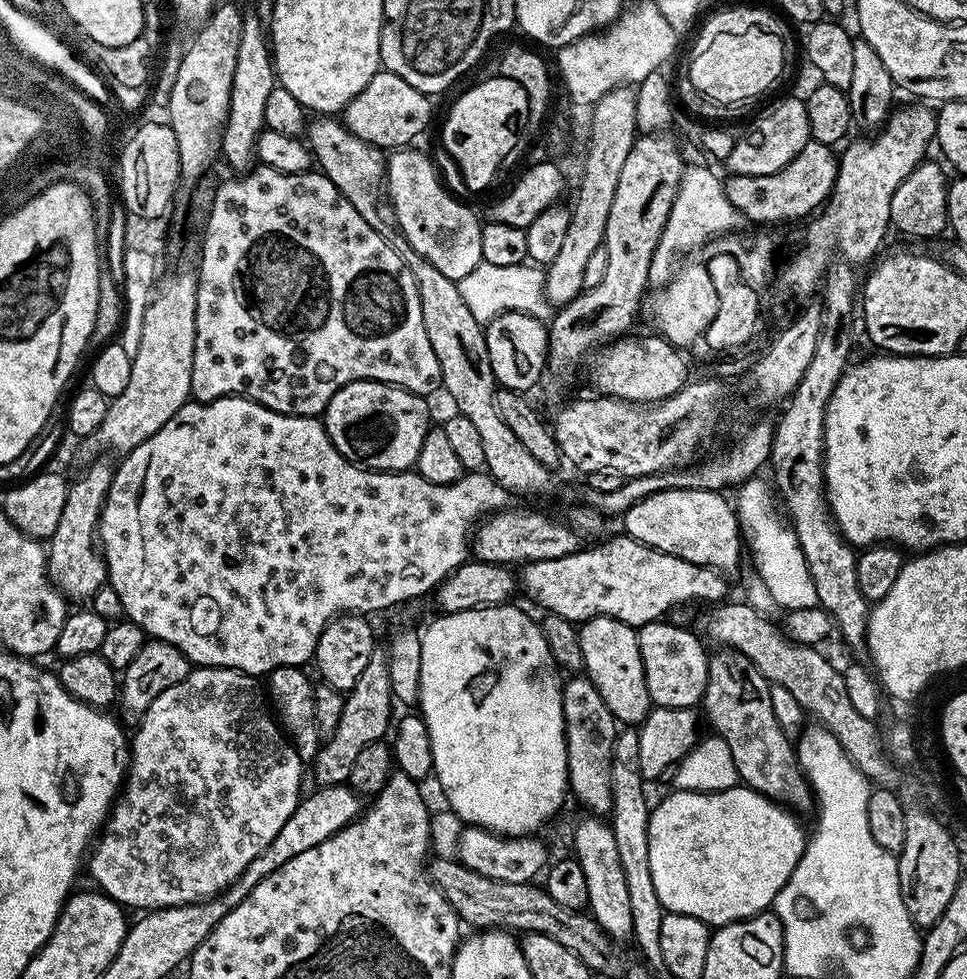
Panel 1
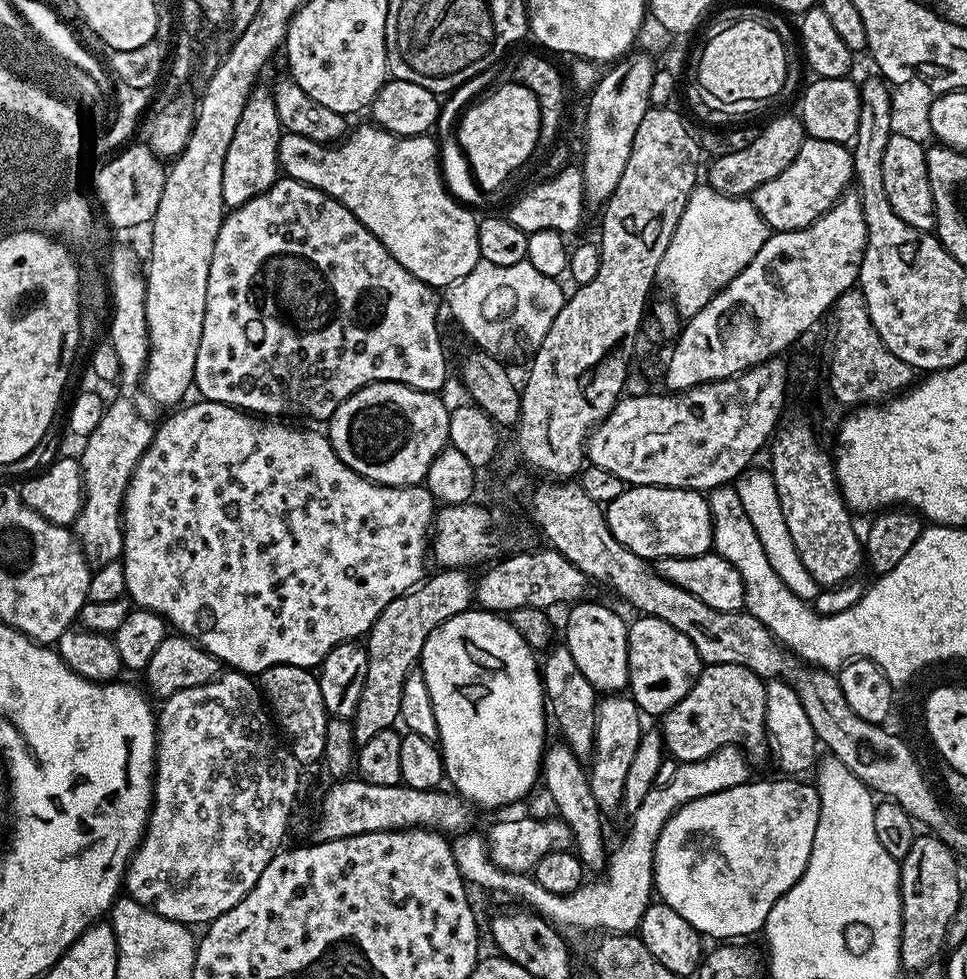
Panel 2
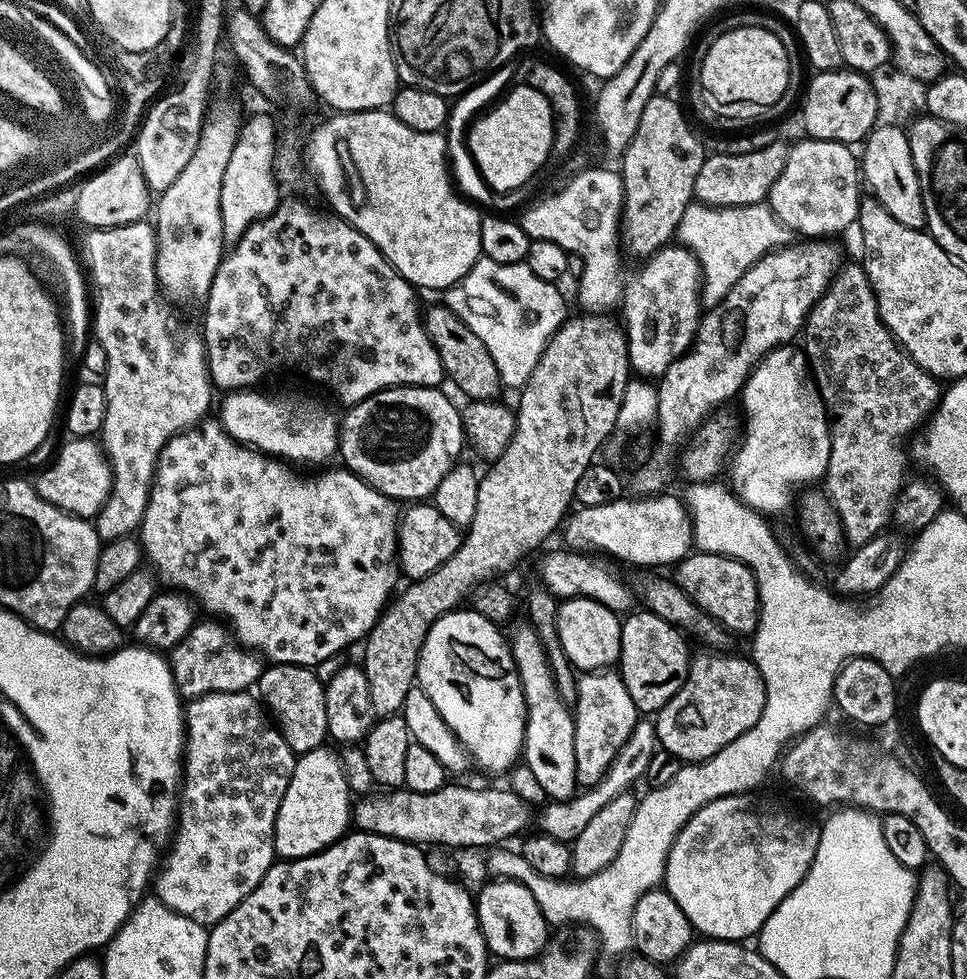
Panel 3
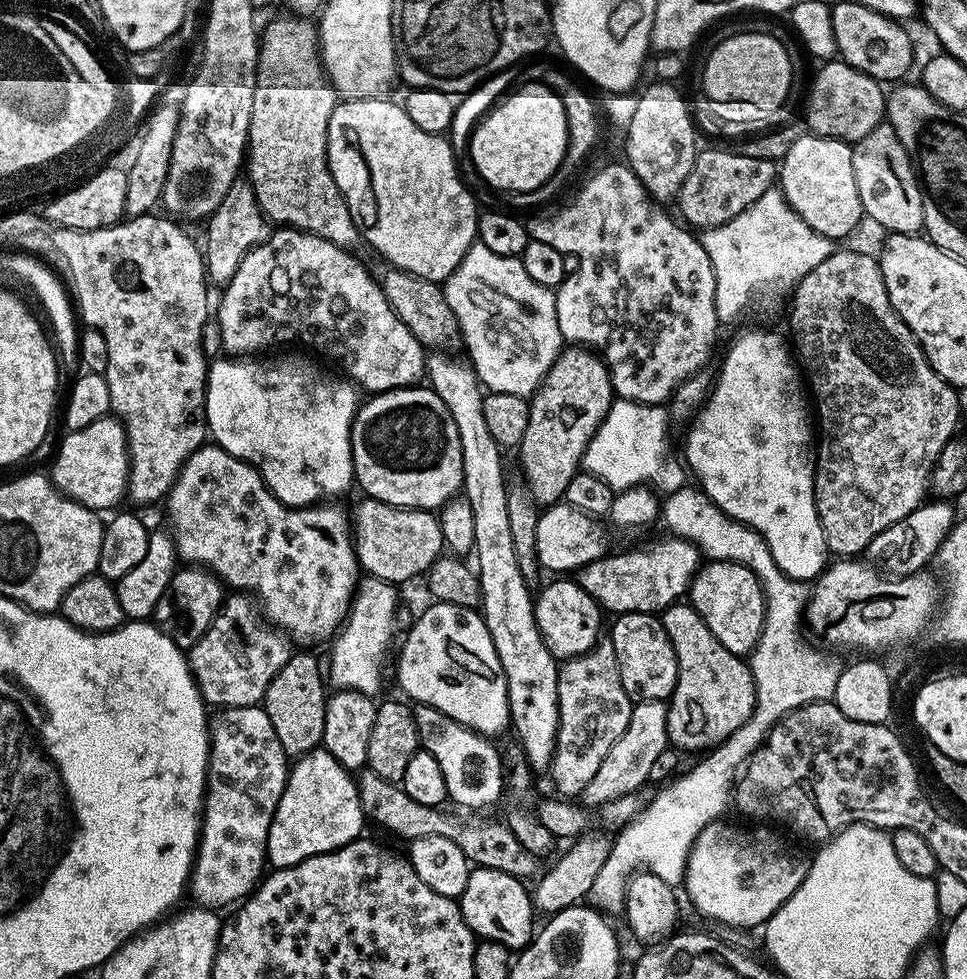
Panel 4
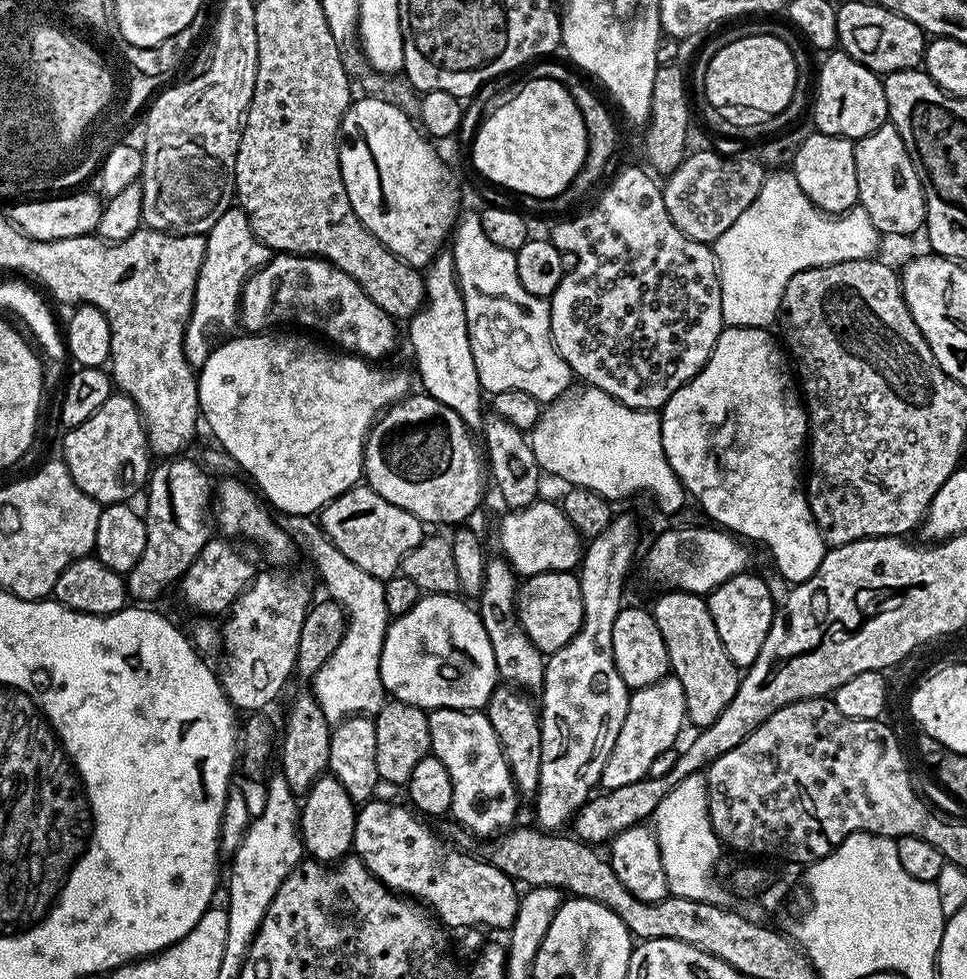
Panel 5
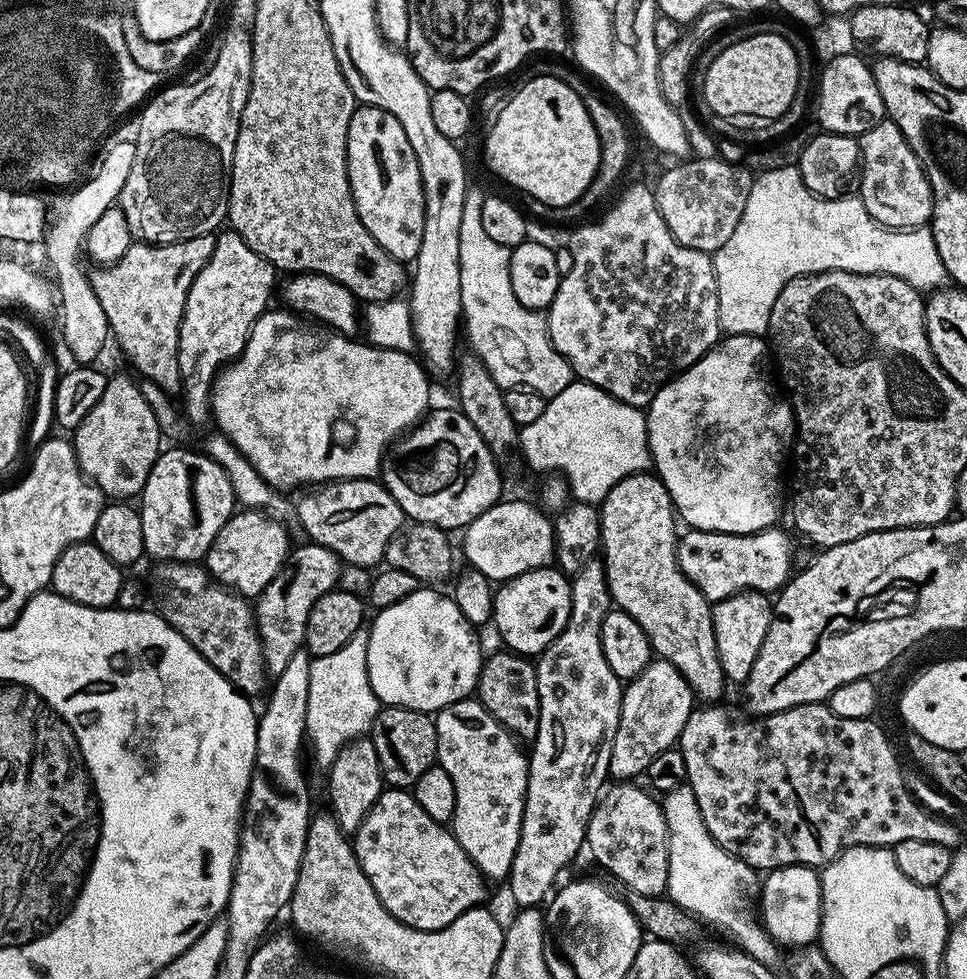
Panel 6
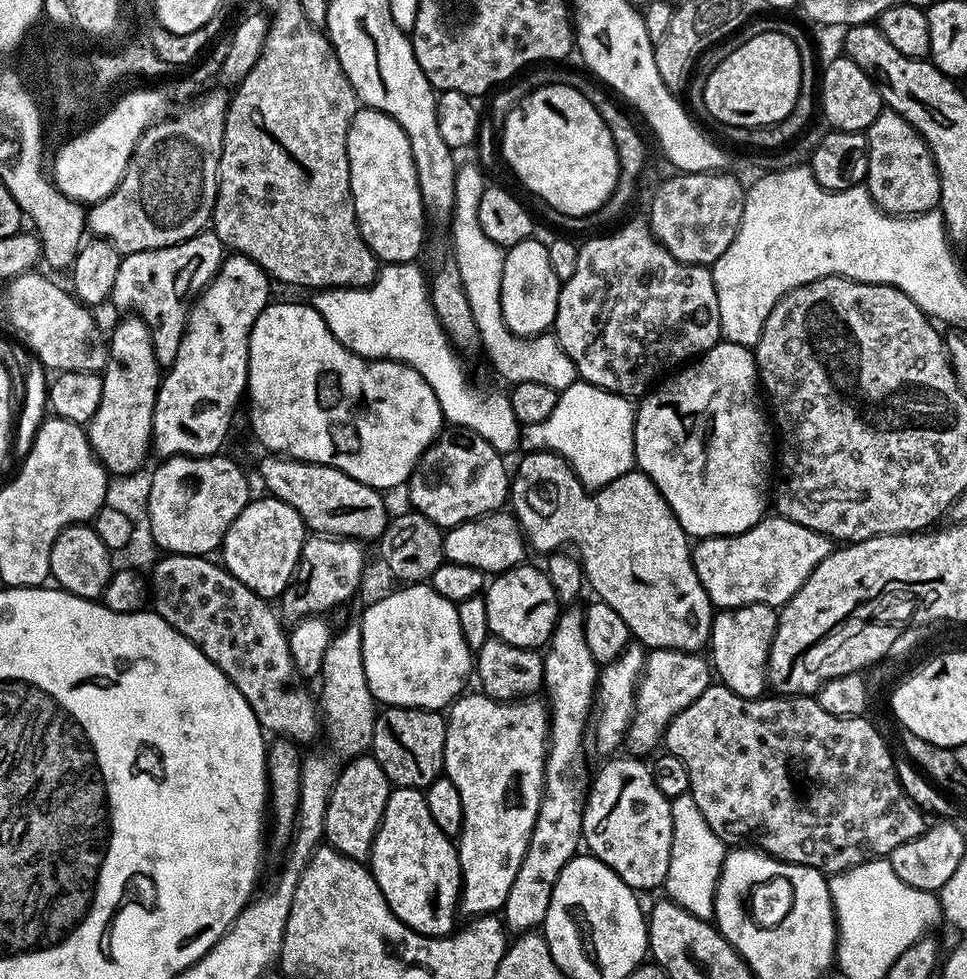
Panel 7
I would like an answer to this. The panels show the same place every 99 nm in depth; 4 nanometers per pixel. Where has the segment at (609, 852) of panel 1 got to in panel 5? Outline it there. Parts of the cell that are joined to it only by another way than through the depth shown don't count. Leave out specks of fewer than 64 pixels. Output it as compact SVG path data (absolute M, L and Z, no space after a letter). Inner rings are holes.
M441 250L423 273L424 305L407 321L408 340L416 355L416 372L427 395L442 406L454 410L470 430L476 430L486 419L486 396L478 382L478 366L474 366L474 350L470 350L470 334L466 322L466 306L462 302L460 283L456 281L456 260L451 251ZM503 558L488 560L482 590L478 597L478 611L482 618L482 626L486 626L486 634L490 638L490 647L494 650L494 662L499 679L505 685L523 690L528 694L536 694L544 686L545 653L530 642L530 638L522 630L520 619L516 617L516 593L518 577L508 561Z

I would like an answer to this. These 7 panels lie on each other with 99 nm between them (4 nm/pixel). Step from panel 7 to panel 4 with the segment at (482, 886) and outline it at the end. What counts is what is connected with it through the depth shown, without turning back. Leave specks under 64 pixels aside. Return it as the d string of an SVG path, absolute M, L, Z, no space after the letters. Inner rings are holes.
M416 704L416 725L420 735L420 748L434 754L442 775L446 777L446 790L451 803L461 804L464 808L488 808L506 792L504 766L501 753L496 752L489 737L480 735L462 722L442 714L429 704Z

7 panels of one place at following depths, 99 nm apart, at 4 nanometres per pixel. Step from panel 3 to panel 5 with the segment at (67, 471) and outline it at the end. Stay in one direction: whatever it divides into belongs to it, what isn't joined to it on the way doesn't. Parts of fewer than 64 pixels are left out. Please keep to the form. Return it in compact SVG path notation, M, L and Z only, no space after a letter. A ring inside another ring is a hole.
M113 394L109 396L98 410L86 422L79 424L77 428L69 428L63 433L64 453L62 459L70 470L70 478L90 498L94 498L97 504L107 506L110 504L122 504L131 501L132 495L136 491L145 487L146 481L150 476L150 449L148 447L148 435L144 432L144 421L140 418L138 406L123 394Z

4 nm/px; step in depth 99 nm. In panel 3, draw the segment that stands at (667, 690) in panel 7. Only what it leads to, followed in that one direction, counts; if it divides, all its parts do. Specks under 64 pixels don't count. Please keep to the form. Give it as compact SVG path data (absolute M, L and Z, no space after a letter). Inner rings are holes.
M648 718L637 719L630 738L626 738L626 746L622 746L622 750L618 752L618 758L614 758L614 762L608 767L604 777L594 787L577 791L576 795L568 800L553 800L545 803L545 808L538 812L539 831L550 838L558 838L565 842L576 840L578 834L582 834L582 829L590 823L590 818L594 818L594 814L602 810L602 806L614 802L618 794L629 791L635 780L640 782L645 779L647 767L650 766L650 760L654 758L657 751L655 723Z

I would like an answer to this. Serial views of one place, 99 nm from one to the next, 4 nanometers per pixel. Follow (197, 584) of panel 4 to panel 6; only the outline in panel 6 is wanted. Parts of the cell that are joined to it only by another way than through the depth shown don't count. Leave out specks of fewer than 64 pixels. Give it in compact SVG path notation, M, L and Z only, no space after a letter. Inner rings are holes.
M240 510L231 516L218 530L218 538L210 546L207 556L202 563L215 580L226 588L238 593L245 598L258 598L274 582L274 578L280 573L290 555L290 543L288 544L289 529L283 520L259 510Z

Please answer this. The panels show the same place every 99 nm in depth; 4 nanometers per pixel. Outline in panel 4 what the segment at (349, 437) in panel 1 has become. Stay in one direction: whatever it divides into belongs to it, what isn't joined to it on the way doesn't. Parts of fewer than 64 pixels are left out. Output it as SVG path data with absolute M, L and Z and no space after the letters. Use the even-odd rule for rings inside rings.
M413 386L410 388L395 388L393 392L377 392L367 397L368 401L361 403L356 410L356 417L352 423L352 470L355 483L360 484L365 497L373 500L381 500L387 504L393 504L395 508L422 508L425 510L439 510L453 499L464 487L464 475L462 474L462 442L458 442L458 426L454 426L454 418L450 418L450 410L438 398L428 386Z

